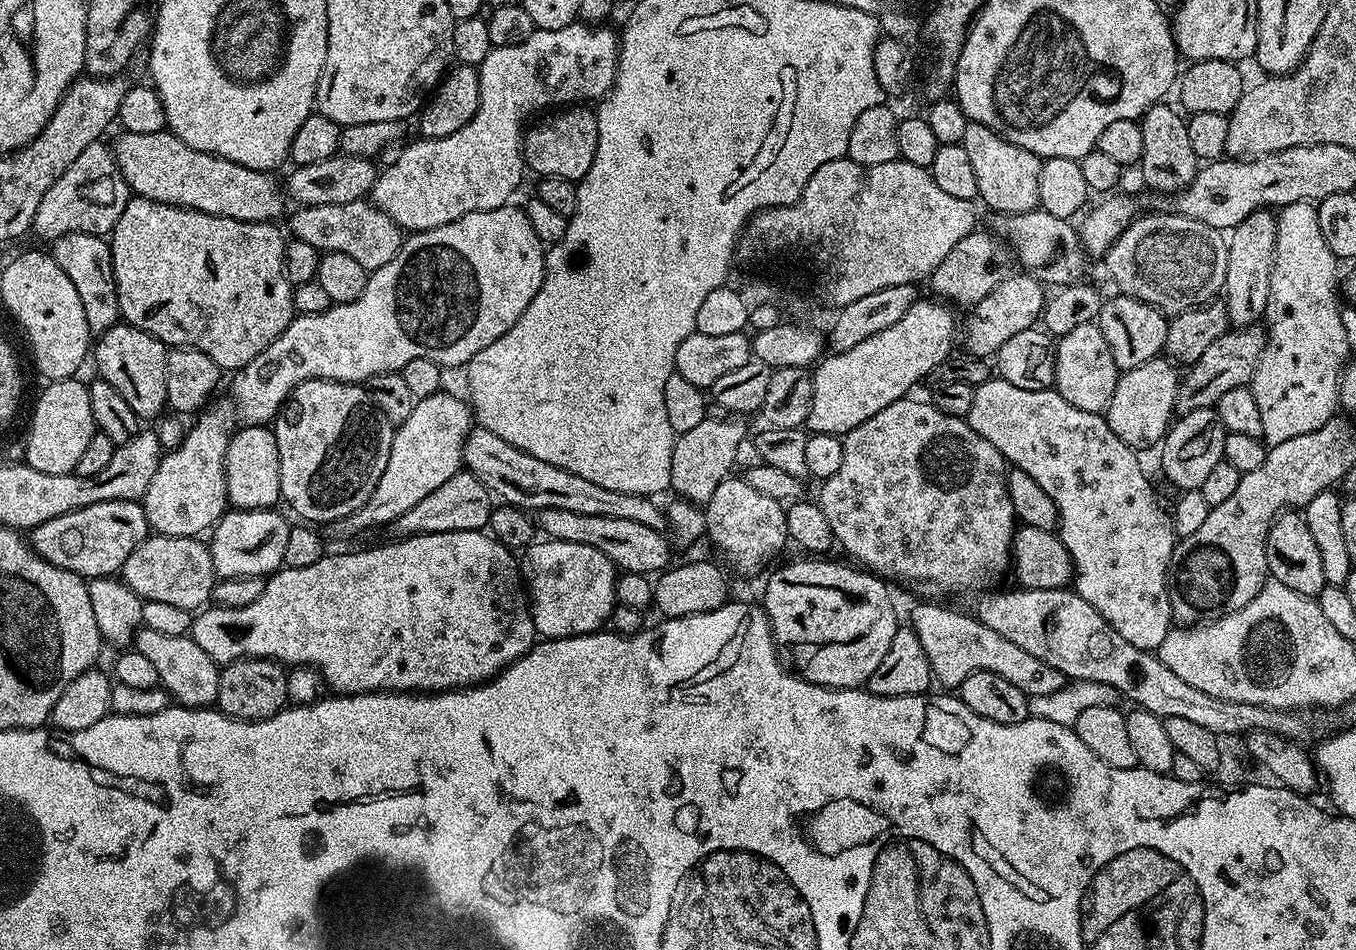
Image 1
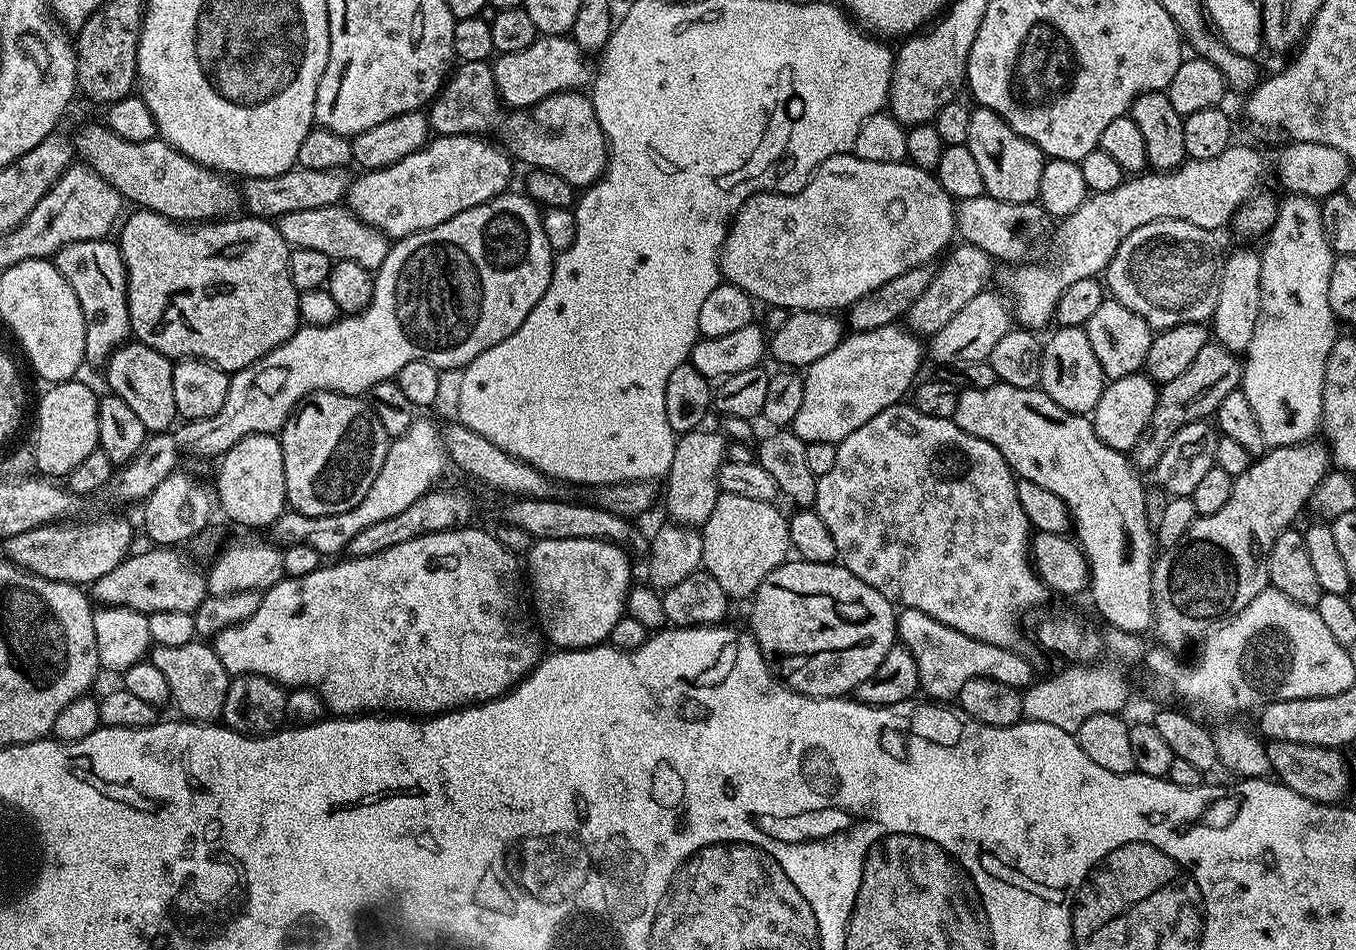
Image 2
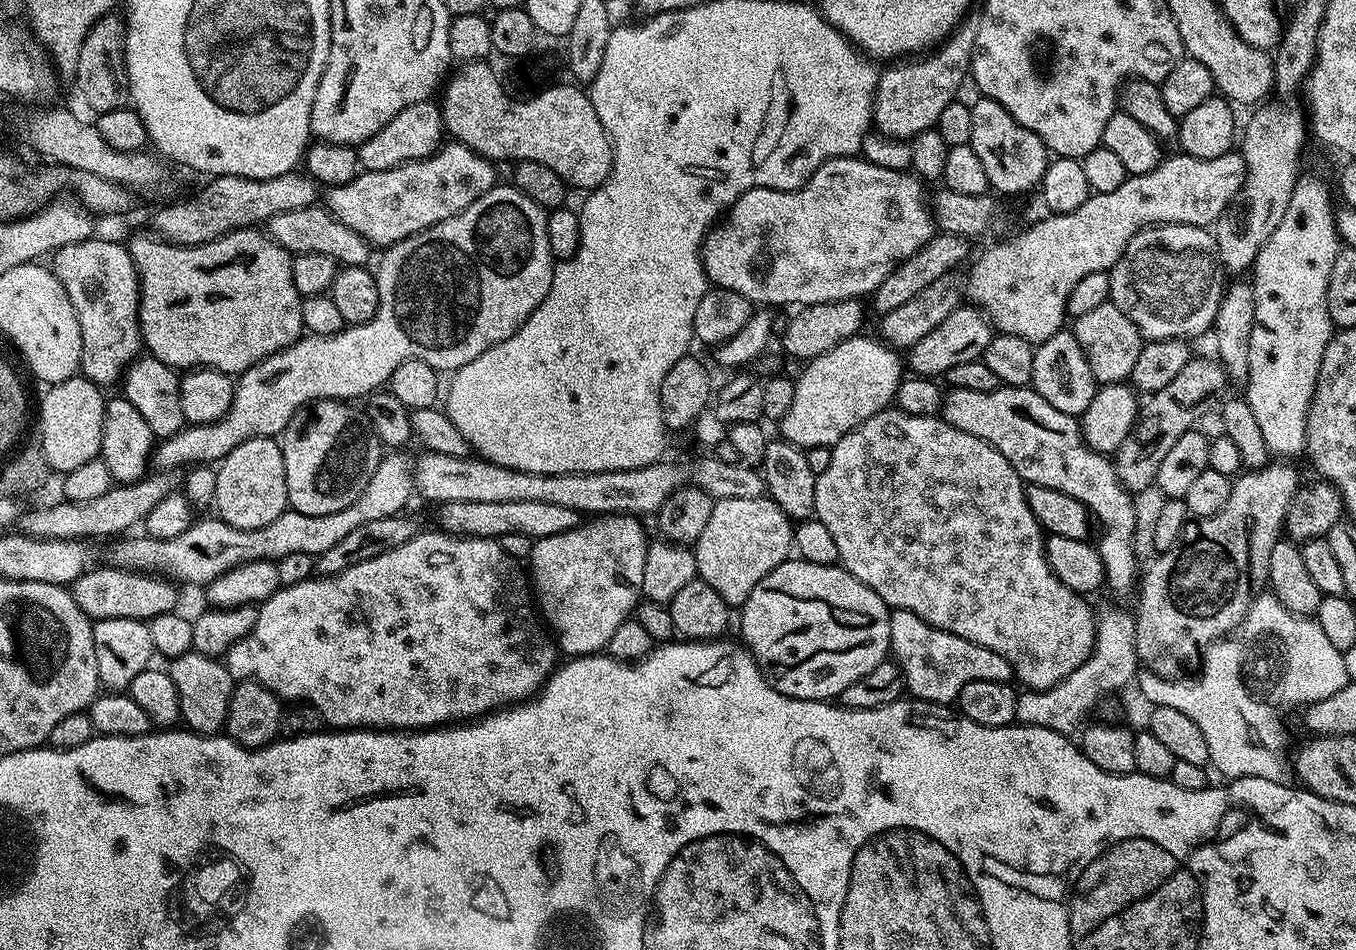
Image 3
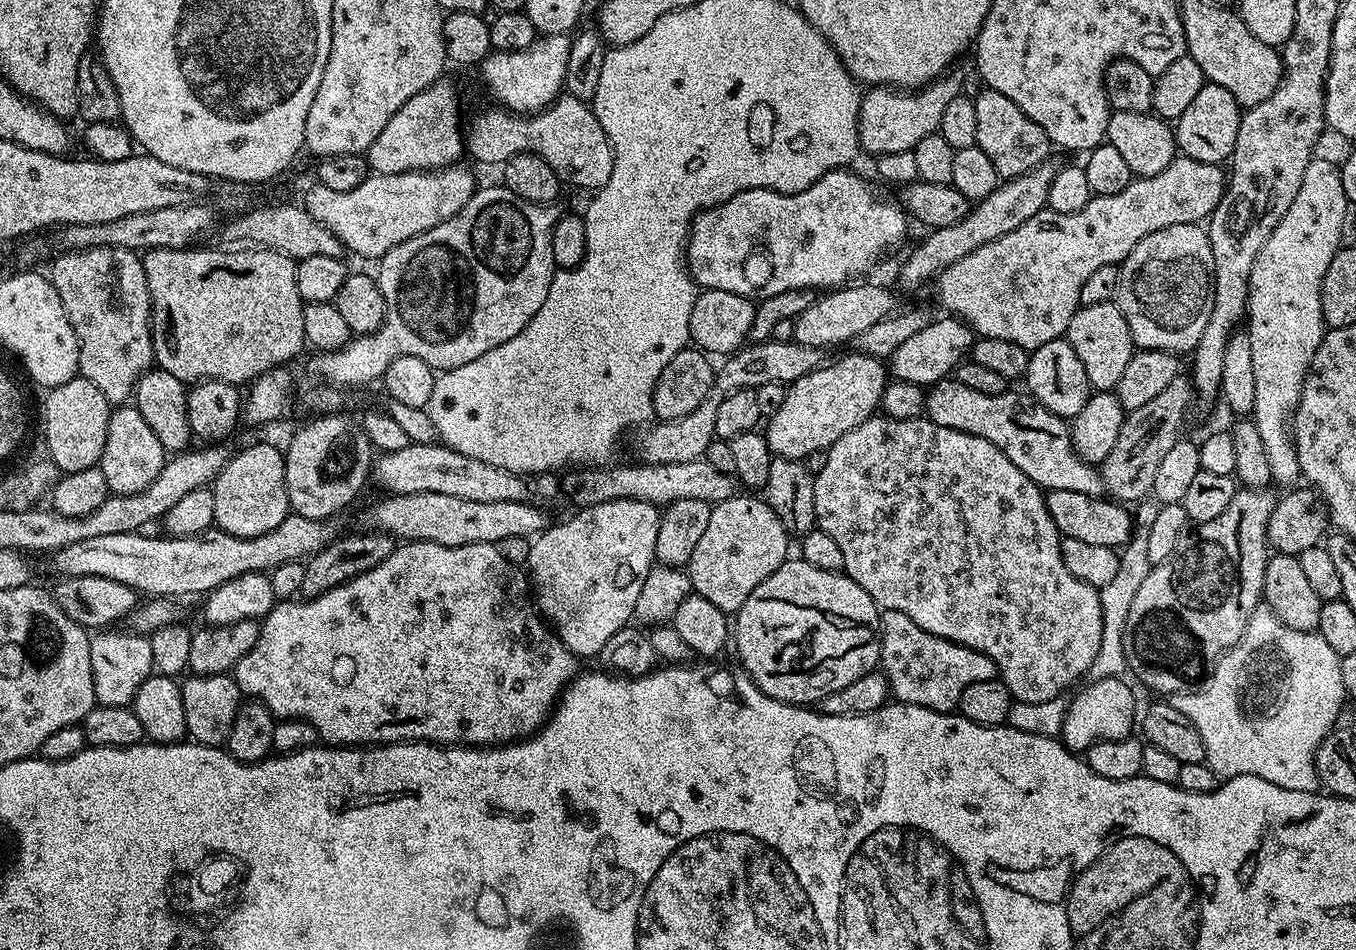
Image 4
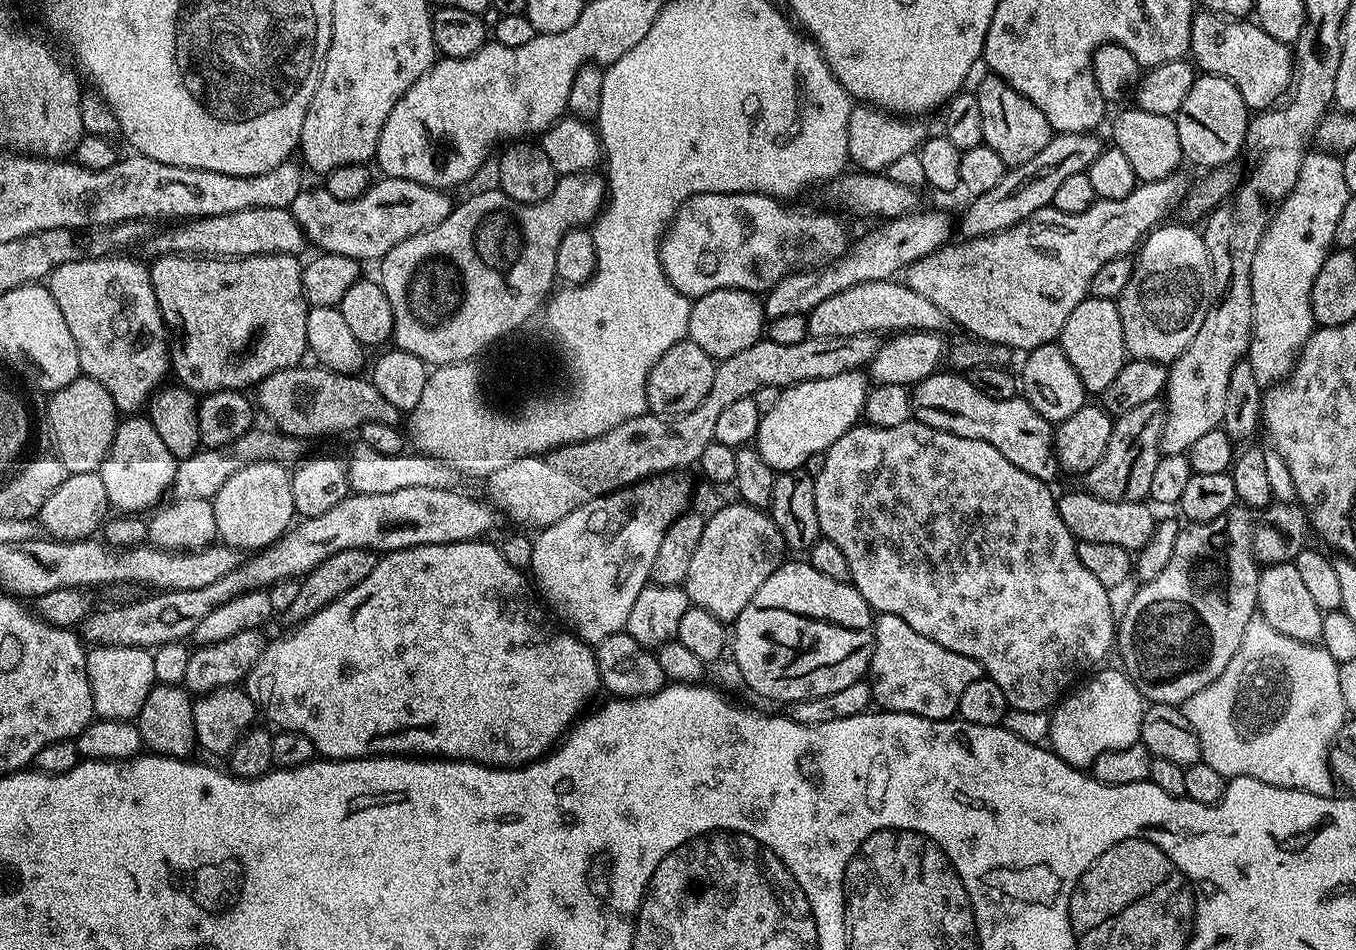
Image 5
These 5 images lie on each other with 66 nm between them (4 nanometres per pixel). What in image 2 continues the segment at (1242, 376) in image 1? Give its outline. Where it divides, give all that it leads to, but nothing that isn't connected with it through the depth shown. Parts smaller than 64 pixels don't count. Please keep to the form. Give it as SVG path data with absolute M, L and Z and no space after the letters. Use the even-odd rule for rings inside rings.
M1215 342L1202 346L1202 350L1194 357L1194 362L1190 362L1190 366L1186 366L1186 370L1178 374L1178 378L1170 378L1170 382L1166 382L1159 389L1154 414L1142 438L1138 438L1130 453L1130 459L1137 469L1155 469L1158 458L1162 458L1166 446L1170 446L1170 438L1174 438L1174 434L1178 434L1182 426L1211 417L1216 411L1218 402L1222 402L1226 394L1241 387L1243 375L1244 365L1237 353Z

